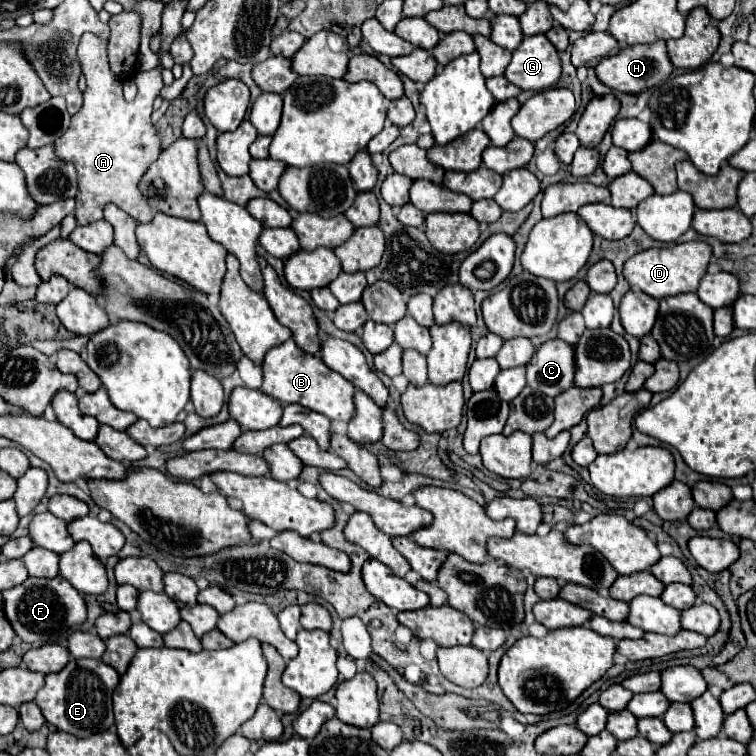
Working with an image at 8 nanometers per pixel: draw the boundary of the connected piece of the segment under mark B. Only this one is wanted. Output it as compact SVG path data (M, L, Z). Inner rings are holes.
M288 339L286 343L266 353L262 371L264 371L262 391L274 397L276 401L280 401L282 405L296 403L310 411L318 411L330 419L340 419L340 421L350 421L356 413L356 407L354 407L356 387L352 383L346 383L342 375L326 367L320 357L302 351L292 339Z

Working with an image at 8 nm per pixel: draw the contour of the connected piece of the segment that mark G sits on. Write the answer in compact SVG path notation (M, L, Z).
M546 35L524 37L520 47L512 53L504 77L520 89L544 91L560 79L560 57Z

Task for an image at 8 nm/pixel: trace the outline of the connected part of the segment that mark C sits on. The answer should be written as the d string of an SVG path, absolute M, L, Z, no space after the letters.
M560 339L546 341L536 349L526 369L530 387L556 397L574 385L574 349Z

